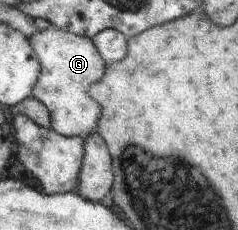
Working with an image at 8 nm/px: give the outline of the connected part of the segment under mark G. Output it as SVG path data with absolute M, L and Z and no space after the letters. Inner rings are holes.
M53 26L35 31L30 37L35 54L39 54L38 61L43 62L43 74L39 73L34 97L47 107L53 130L66 137L80 136L85 140L95 130L102 112L101 104L88 93L91 84L106 74L102 54L92 39Z

